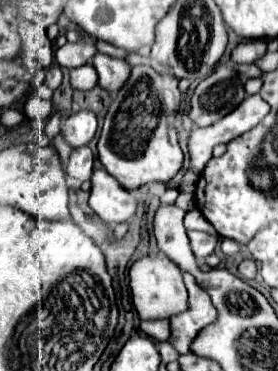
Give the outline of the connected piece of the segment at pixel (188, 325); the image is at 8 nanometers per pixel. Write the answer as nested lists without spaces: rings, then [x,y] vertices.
[[[184,272],[184,284],[186,284],[188,294],[190,294],[188,310],[182,312],[180,316],[170,318],[170,330],[172,330],[170,344],[180,354],[188,354],[190,344],[200,334],[200,330],[206,328],[208,324],[214,324],[218,318],[218,310],[210,302],[210,296],[196,284],[192,274]]]

